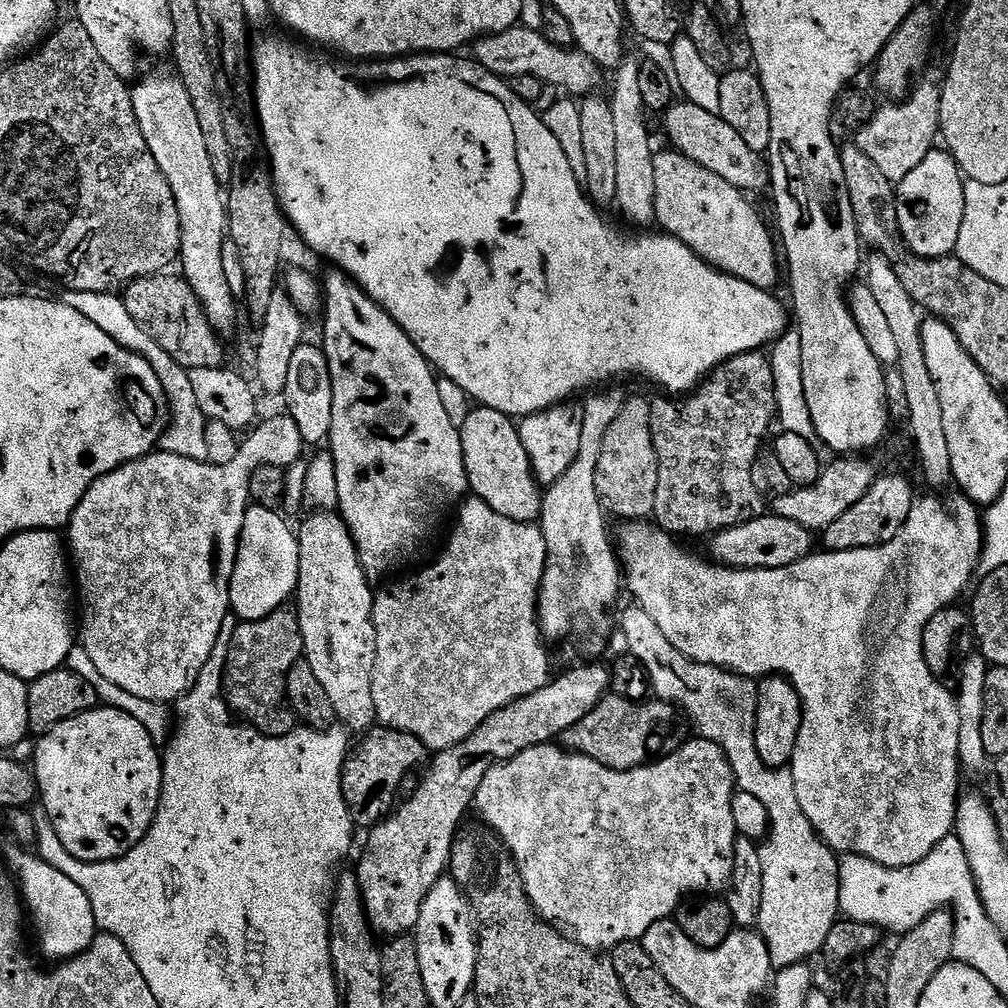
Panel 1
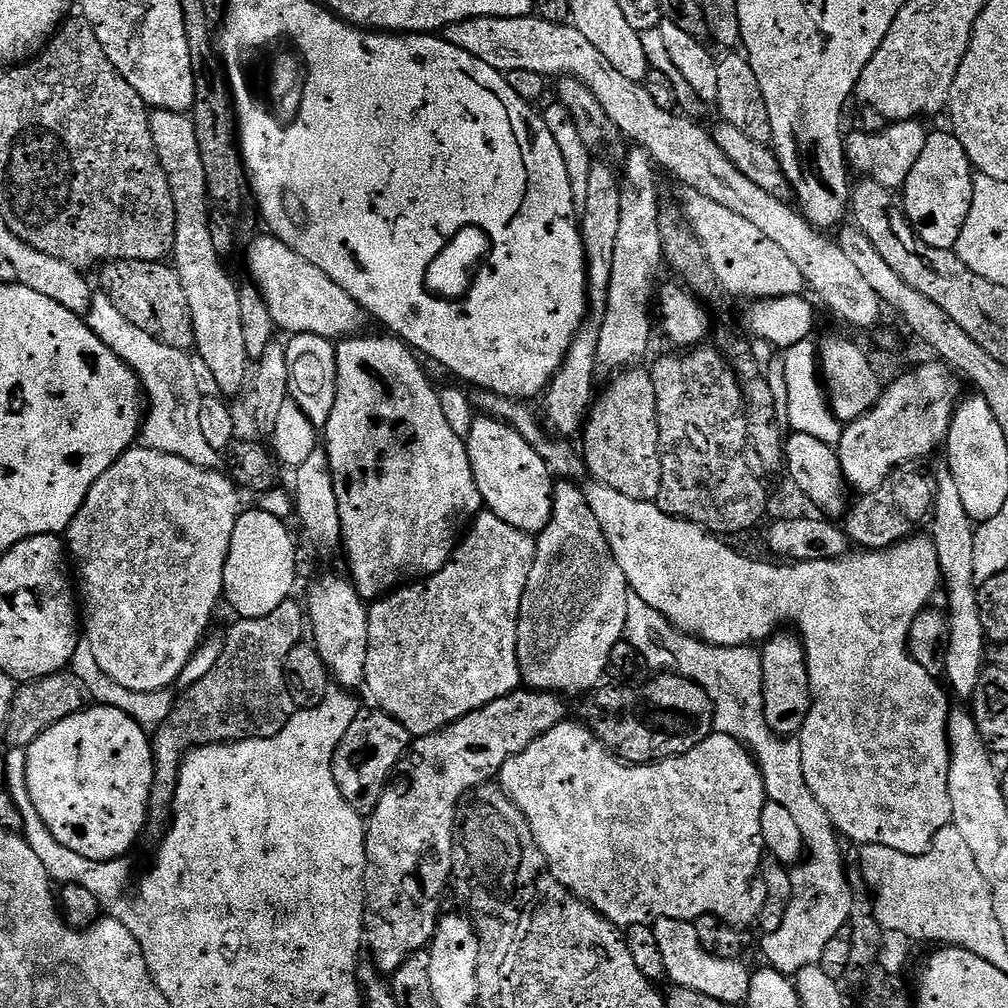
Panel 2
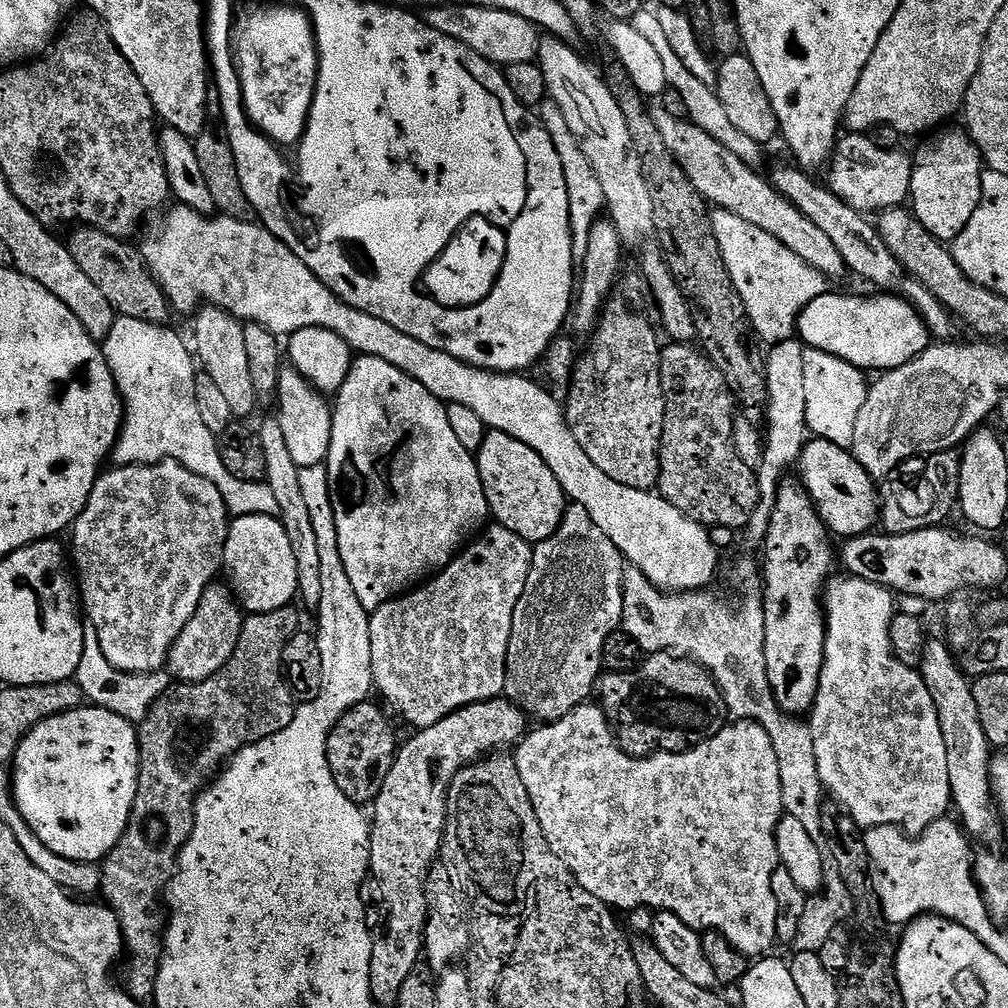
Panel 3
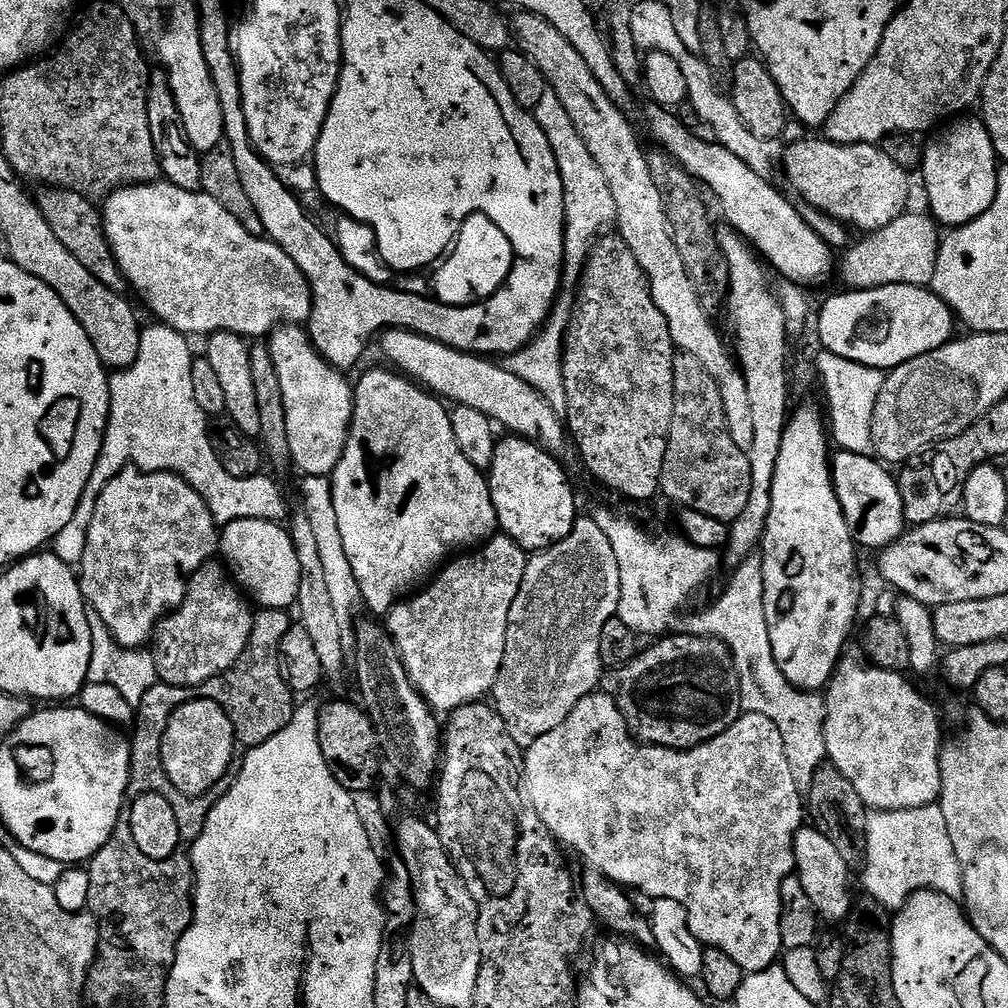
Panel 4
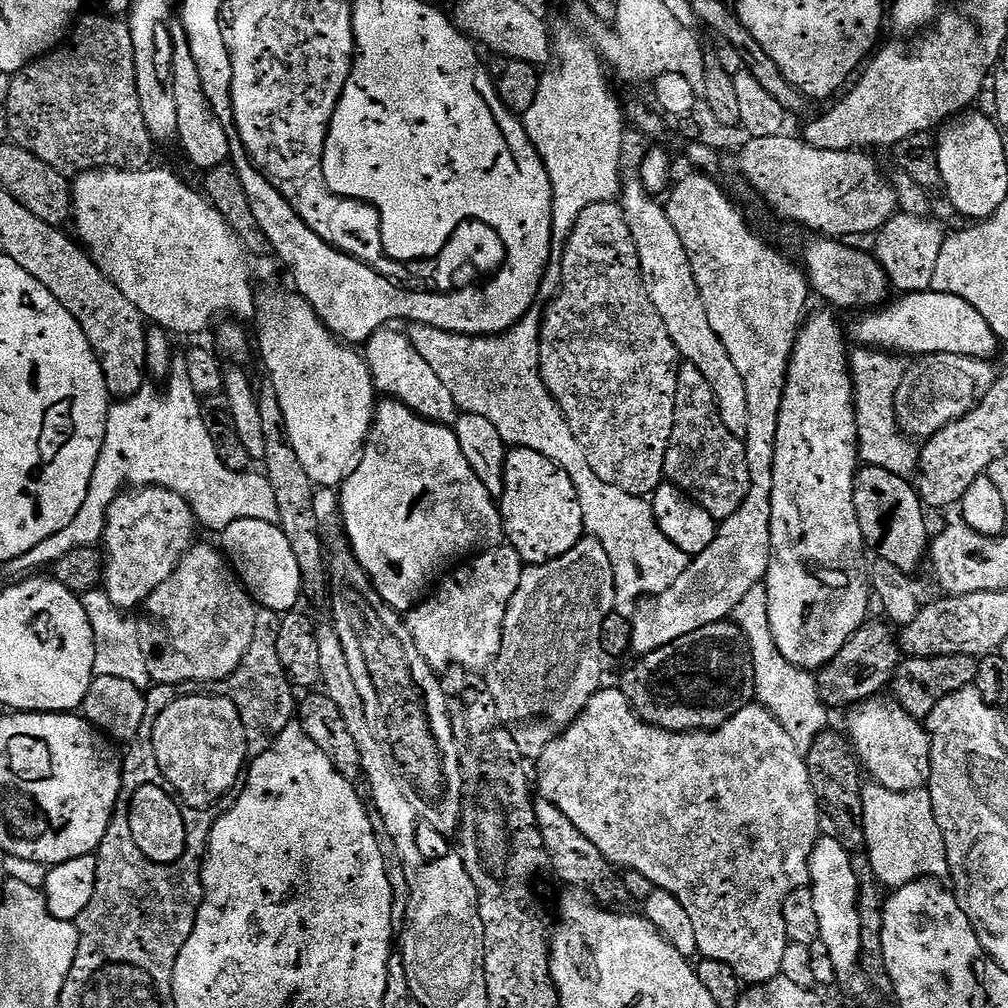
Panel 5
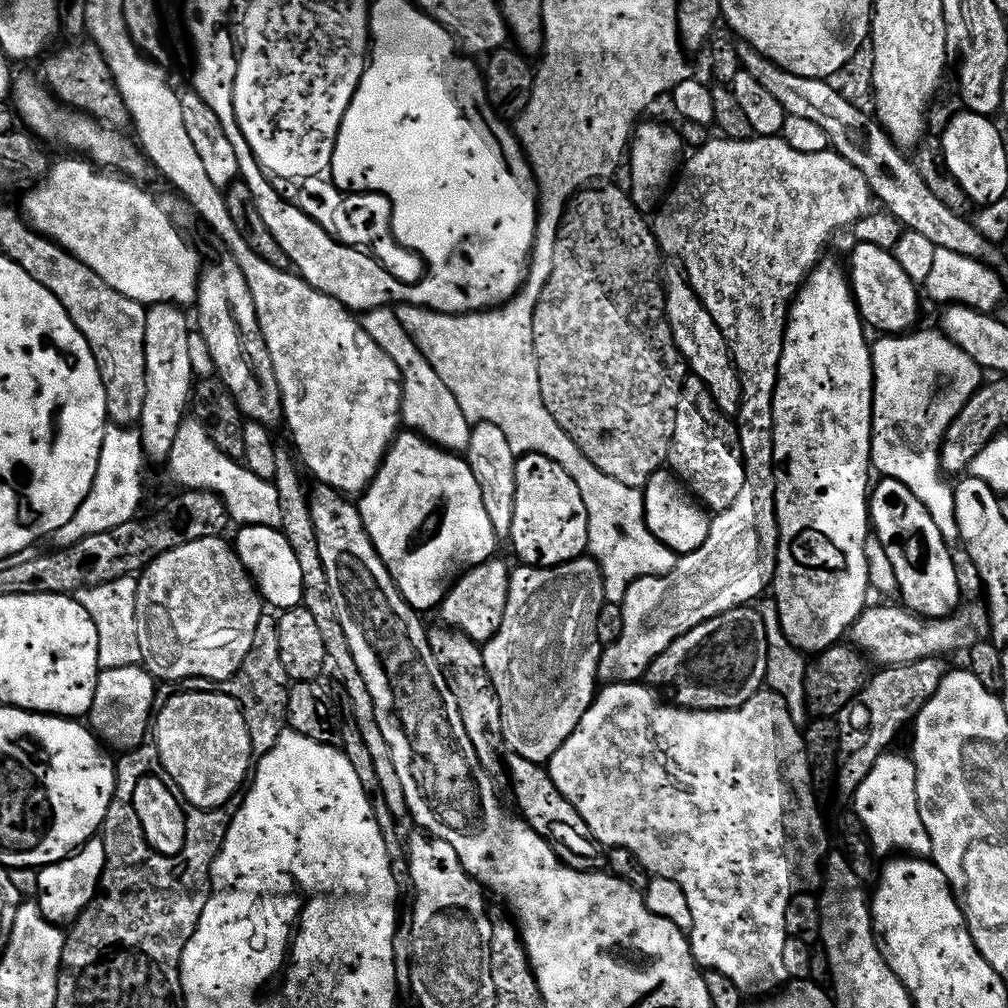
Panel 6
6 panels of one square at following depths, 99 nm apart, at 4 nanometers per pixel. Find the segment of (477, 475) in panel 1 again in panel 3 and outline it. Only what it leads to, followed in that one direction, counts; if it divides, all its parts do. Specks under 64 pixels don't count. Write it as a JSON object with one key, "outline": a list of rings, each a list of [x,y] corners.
{"outline":[[[488,430],[475,458],[486,490],[488,510],[495,523],[509,528],[533,546],[556,534],[564,517],[566,497],[558,478],[554,478],[554,470],[550,470],[526,442]]]}

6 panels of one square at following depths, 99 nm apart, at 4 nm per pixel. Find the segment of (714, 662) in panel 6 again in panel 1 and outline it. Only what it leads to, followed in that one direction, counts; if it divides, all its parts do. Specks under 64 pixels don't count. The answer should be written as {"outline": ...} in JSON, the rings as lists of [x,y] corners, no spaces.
{"outline":[[[609,694],[582,722],[574,722],[574,726],[567,728],[558,740],[569,752],[594,758],[594,762],[610,770],[628,772],[631,768],[643,768],[653,758],[678,751],[689,736],[690,725],[676,705],[659,698],[637,702]]]}

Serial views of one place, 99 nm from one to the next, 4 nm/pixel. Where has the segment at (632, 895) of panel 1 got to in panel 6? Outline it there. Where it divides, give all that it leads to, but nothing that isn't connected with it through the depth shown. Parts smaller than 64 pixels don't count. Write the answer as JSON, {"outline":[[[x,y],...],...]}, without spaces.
{"outline":[[[647,683],[609,684],[601,687],[592,701],[590,710],[578,722],[578,730],[566,738],[566,742],[552,755],[546,767],[554,786],[582,814],[582,822],[590,826],[590,834],[605,849],[625,848],[642,862],[644,869],[653,877],[661,876],[670,882],[676,882],[690,902],[692,931],[690,943],[696,963],[701,969],[726,974],[734,986],[745,994],[751,992],[777,991],[789,979],[786,966],[782,963],[782,950],[790,939],[786,930],[786,906],[795,898],[797,892],[811,889],[816,875],[822,872],[822,865],[829,855],[828,836],[824,833],[824,820],[816,809],[816,796],[812,793],[814,779],[812,768],[806,762],[804,732],[801,725],[790,714],[784,699],[777,692],[762,690],[750,698],[740,708],[718,710],[717,712],[699,712],[693,708],[677,708],[671,702],[659,700],[657,693]]]}

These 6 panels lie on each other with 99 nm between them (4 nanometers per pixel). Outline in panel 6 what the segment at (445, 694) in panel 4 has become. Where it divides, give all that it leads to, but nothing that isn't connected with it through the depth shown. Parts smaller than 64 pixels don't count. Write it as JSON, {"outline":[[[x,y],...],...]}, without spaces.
{"outline":[[[500,558],[488,560],[482,566],[471,568],[453,584],[451,590],[444,598],[444,603],[438,609],[443,623],[450,629],[475,640],[483,646],[498,634],[502,626],[502,618],[506,614],[506,602],[508,601],[508,577],[509,565],[504,565]]]}

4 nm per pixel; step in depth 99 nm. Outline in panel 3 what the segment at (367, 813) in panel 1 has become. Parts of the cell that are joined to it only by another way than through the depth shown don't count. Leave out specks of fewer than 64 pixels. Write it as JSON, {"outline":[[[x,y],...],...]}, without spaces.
{"outline":[[[372,703],[359,704],[342,714],[328,736],[328,761],[334,782],[338,782],[338,790],[342,790],[346,798],[361,806],[375,801],[392,765],[392,757],[398,751],[398,739],[392,733],[391,722],[384,717],[385,709],[379,703]]]}

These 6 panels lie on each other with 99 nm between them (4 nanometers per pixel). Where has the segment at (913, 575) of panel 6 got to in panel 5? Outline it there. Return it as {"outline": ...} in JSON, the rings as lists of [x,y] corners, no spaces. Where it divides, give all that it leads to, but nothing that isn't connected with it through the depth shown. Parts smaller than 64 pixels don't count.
{"outline":[[[864,466],[856,473],[856,484],[854,488],[854,510],[862,530],[862,538],[869,549],[876,551],[875,555],[881,560],[890,562],[898,566],[900,572],[909,574],[915,573],[915,568],[919,566],[920,559],[925,559],[930,548],[930,531],[928,524],[924,521],[925,505],[922,503],[919,492],[905,477],[895,476],[892,472],[887,472],[881,468]]]}

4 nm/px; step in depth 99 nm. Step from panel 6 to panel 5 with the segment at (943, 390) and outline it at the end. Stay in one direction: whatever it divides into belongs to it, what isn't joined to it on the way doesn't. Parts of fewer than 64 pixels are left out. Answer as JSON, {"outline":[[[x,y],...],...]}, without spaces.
{"outline":[[[863,346],[855,350],[857,352],[850,356],[850,377],[856,410],[856,446],[859,459],[865,465],[892,472],[895,476],[911,477],[920,463],[920,448],[912,445],[915,443],[900,431],[894,410],[894,398],[900,379],[904,377],[905,361],[887,350]]]}

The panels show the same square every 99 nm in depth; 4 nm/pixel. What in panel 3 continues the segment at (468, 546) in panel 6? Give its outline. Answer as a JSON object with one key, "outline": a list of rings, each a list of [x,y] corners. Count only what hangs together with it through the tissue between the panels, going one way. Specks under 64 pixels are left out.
{"outline":[[[357,355],[353,359],[352,369],[346,374],[346,382],[342,382],[339,392],[335,393],[330,450],[326,465],[329,474],[329,496],[333,504],[334,522],[337,523],[338,552],[341,554],[342,564],[346,570],[346,578],[350,578],[350,586],[354,586],[354,594],[358,594],[358,602],[362,602],[362,606],[369,614],[381,608],[387,600],[405,595],[421,582],[427,581],[430,574],[445,568],[489,523],[490,513],[486,502],[486,490],[482,486],[475,455],[468,452],[466,446],[462,446],[462,442],[458,442],[458,437],[450,426],[447,407],[441,400],[434,398],[434,394],[430,394],[430,390],[426,390],[422,382],[414,382],[410,374],[402,374],[398,366],[390,366],[390,362],[382,362],[382,358]]]}

